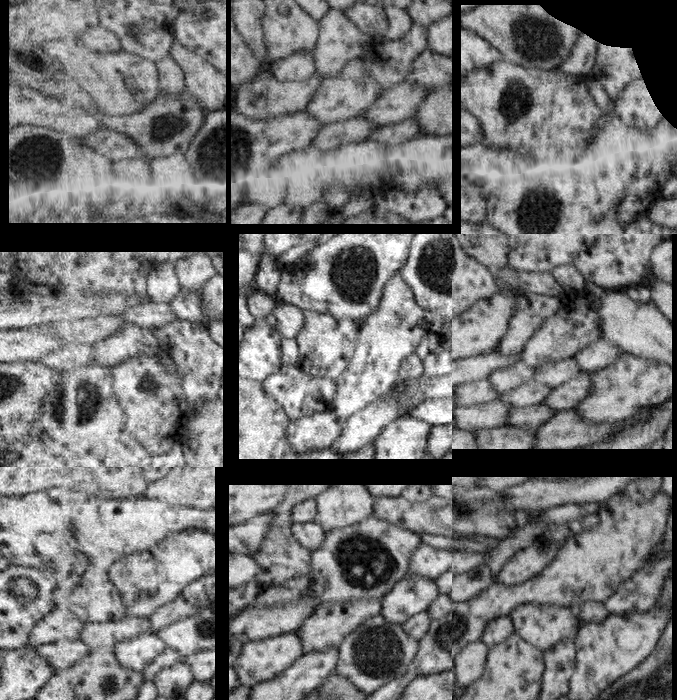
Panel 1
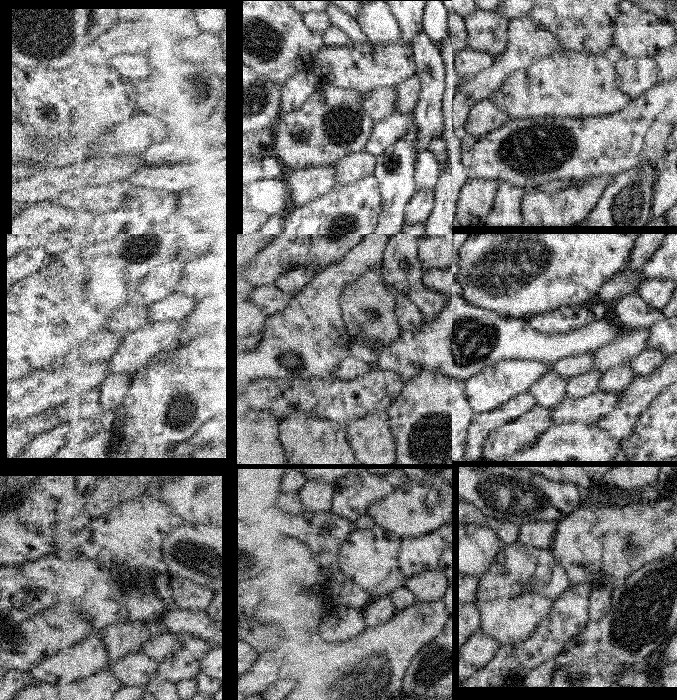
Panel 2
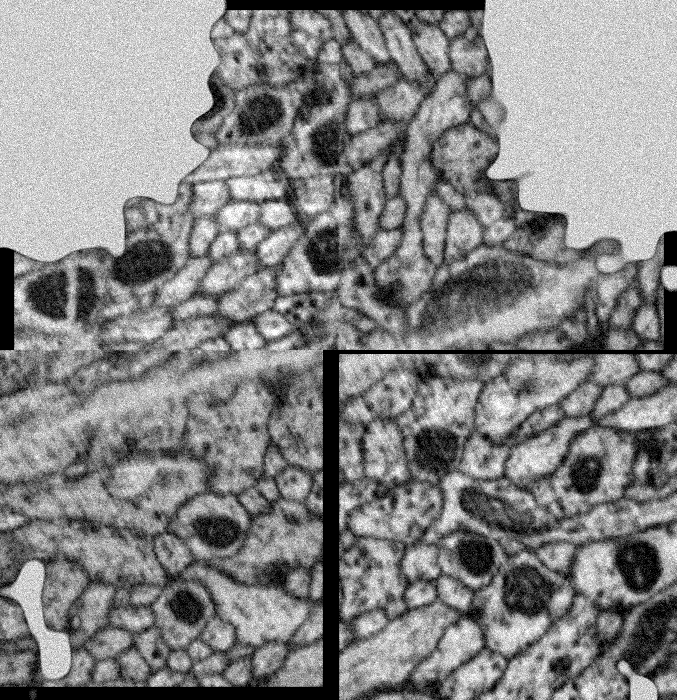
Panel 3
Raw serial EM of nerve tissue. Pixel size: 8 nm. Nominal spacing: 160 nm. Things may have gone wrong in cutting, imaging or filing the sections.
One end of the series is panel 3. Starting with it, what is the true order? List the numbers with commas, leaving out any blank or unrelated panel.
3, 2, 1

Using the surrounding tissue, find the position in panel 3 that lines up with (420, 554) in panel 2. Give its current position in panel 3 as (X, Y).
(419, 560)

